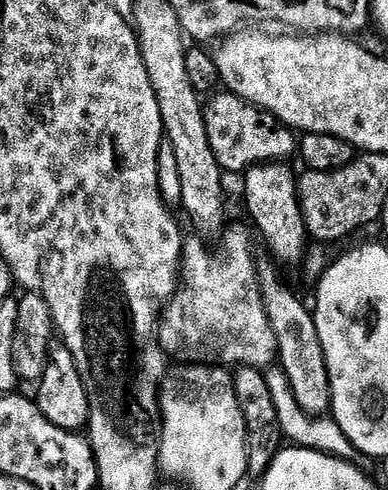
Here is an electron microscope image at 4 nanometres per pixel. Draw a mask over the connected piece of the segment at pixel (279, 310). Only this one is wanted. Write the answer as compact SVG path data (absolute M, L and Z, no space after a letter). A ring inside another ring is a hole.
M260 263L259 289L263 306L277 340L277 364L287 376L289 386L297 398L297 406L311 416L324 415L331 406L331 383L325 366L325 354L321 350L321 338L317 338L317 326L312 309L307 308L279 281L276 265Z

